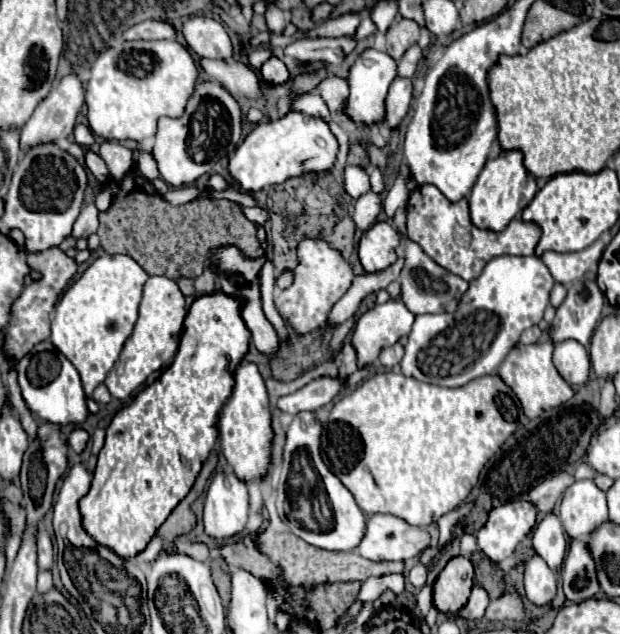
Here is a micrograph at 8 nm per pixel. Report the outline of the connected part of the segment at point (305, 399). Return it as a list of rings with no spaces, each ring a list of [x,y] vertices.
[[[318,377],[310,381],[306,387],[298,389],[292,395],[280,397],[278,407],[284,413],[296,415],[298,411],[316,411],[324,405],[328,405],[332,399],[336,399],[346,389],[344,377]]]

